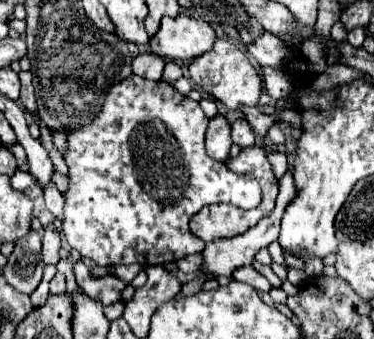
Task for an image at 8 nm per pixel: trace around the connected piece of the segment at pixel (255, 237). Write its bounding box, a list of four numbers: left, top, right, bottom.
[202,169,296,277]

